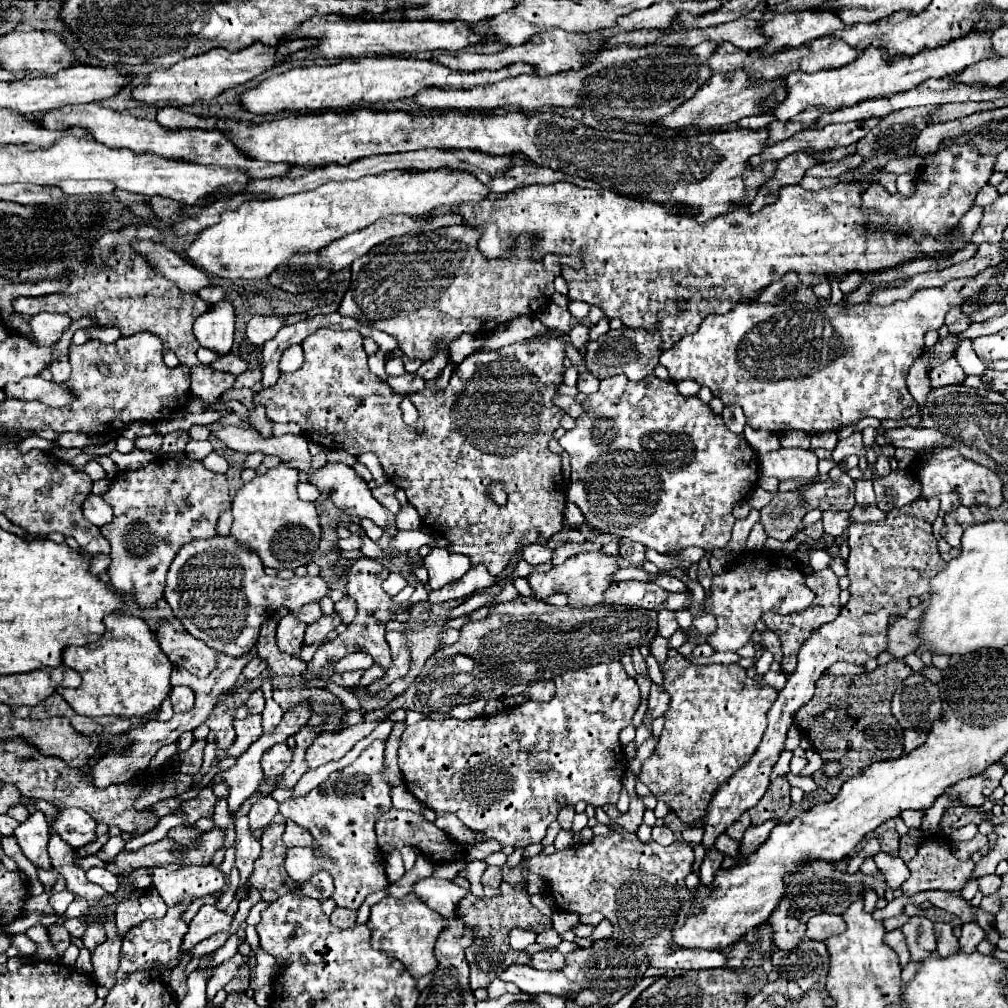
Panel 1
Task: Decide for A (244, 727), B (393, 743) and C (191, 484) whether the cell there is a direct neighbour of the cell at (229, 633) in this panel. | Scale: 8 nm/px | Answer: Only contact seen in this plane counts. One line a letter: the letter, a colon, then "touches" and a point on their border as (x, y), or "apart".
A: apart
B: apart
C: touches (175, 557)

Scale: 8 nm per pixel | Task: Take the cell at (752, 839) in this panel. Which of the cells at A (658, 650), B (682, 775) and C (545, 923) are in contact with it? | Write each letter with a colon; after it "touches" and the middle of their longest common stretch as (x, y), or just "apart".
A: apart
B: apart
C: apart

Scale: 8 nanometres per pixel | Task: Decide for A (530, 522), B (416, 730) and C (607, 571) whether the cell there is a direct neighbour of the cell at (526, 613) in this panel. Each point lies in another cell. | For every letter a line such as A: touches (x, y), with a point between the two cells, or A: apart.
A: apart
B: touches (585, 666)
C: touches (586, 606)

